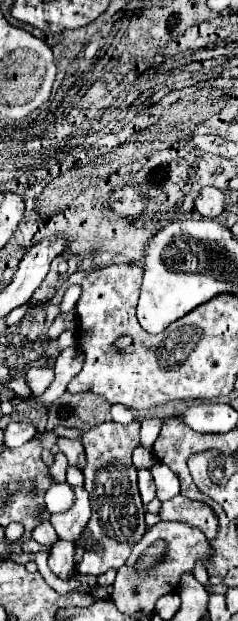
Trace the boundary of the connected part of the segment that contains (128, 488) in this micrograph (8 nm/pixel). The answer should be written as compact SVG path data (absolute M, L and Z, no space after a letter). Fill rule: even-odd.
M115 421L101 423L81 437L85 447L85 489L89 491L93 515L89 519L91 539L101 541L103 553L85 551L83 561L79 565L79 574L101 575L107 569L119 569L131 555L131 549L145 533L145 509L137 489L137 469L131 463L131 453L139 447L139 423L133 421L129 425L119 425Z

